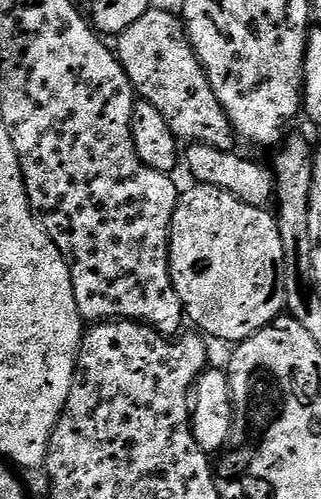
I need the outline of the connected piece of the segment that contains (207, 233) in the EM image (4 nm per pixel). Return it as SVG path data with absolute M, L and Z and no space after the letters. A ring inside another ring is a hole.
M193 184L189 191L182 193L177 199L177 207L175 208L175 216L171 224L171 236L169 237L169 271L171 272L171 280L175 292L179 296L184 313L194 322L200 331L206 335L214 334L217 338L222 338L225 342L233 342L232 344L240 344L246 338L257 334L265 326L274 325L282 317L283 311L286 309L284 297L278 296L283 286L283 267L285 264L285 249L283 248L283 240L276 217L268 209L252 206L243 200L239 200L231 192L227 192L218 186L202 186Z

